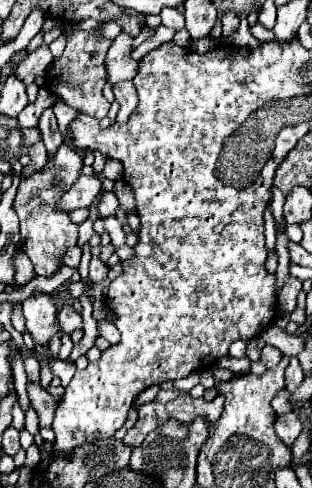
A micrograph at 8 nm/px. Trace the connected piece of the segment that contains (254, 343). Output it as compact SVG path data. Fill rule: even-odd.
M260 337L253 338L247 343L246 356L251 361L258 361L260 359L262 348L264 348L265 345L265 341Z

